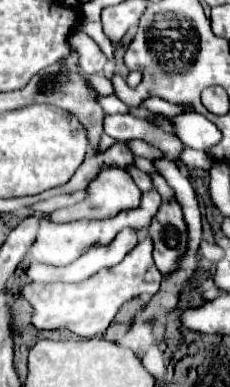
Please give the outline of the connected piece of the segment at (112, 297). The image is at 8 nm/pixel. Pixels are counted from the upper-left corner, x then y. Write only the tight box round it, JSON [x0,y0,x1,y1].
[20,236,160,338]

